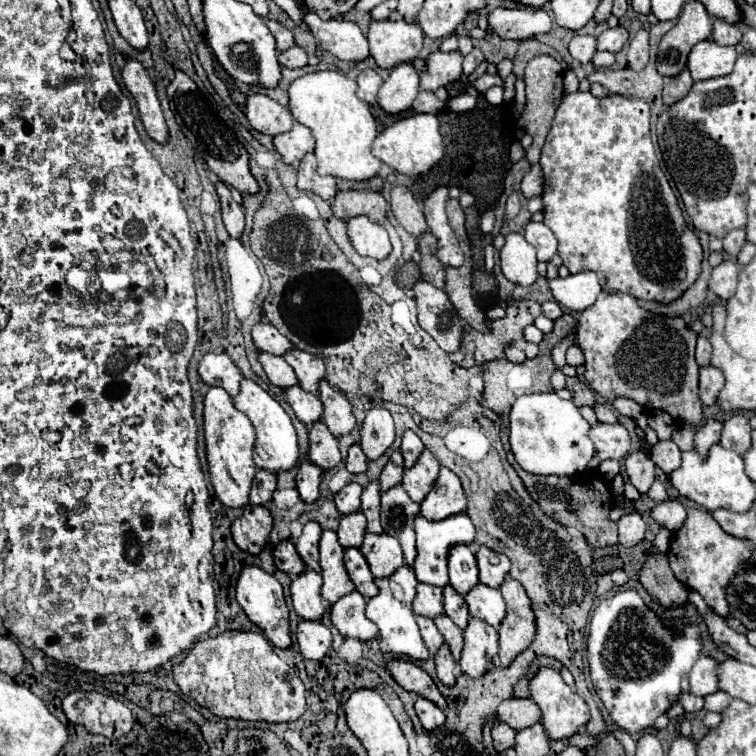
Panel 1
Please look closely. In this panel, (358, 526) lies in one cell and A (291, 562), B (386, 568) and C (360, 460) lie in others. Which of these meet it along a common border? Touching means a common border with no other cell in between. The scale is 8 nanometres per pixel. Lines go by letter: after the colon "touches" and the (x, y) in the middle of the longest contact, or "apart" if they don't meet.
A: apart
B: touches (363, 540)
C: apart

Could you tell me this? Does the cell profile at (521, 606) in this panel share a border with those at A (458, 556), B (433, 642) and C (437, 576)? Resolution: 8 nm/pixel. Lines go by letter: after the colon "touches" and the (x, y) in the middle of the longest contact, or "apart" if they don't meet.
A: apart
B: apart
C: apart

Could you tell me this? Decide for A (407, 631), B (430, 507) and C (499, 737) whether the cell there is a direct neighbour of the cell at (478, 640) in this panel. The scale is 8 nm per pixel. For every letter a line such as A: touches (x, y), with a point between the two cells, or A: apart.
A: apart
B: apart
C: apart

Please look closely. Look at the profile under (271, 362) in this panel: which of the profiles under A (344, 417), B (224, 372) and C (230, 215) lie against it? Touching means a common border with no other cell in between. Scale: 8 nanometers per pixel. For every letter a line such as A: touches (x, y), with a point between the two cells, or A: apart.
A: apart
B: apart
C: apart

